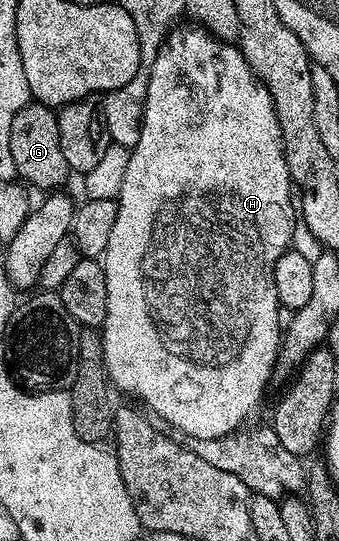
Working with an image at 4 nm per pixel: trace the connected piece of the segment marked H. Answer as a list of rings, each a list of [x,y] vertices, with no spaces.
[[[198,25],[183,26],[176,26],[170,31],[163,48],[146,72],[147,92],[143,102],[141,137],[137,137],[137,145],[130,148],[129,165],[125,165],[117,196],[117,219],[113,221],[113,233],[109,233],[109,245],[101,256],[107,290],[107,312],[101,334],[103,363],[114,390],[140,399],[152,416],[160,415],[169,426],[180,431],[180,436],[188,435],[191,441],[198,441],[223,438],[239,431],[247,423],[247,414],[262,399],[271,373],[276,372],[281,342],[281,308],[273,269],[277,265],[277,257],[284,255],[291,246],[297,222],[297,203],[293,198],[291,174],[285,161],[283,138],[271,95],[251,72],[235,43],[225,43]]]

